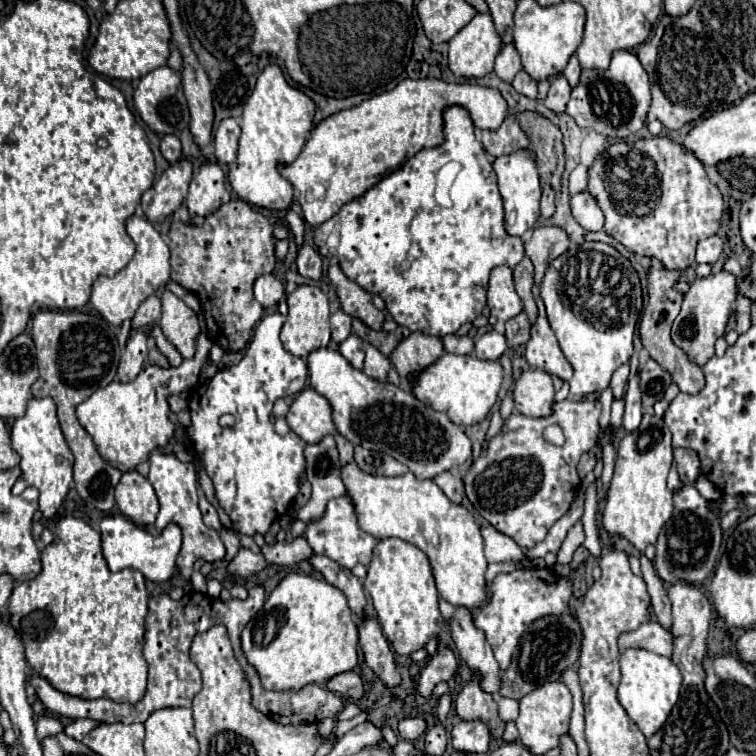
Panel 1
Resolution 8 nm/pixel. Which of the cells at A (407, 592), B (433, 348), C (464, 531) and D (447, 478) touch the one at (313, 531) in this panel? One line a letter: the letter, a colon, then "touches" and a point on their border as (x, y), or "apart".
A: touches (372, 552)
B: apart
C: touches (356, 519)
D: apart

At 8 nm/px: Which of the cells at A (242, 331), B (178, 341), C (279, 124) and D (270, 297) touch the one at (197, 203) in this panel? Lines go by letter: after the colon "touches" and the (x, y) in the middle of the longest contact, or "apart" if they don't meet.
A: touches (218, 207)
B: apart
C: touches (226, 177)
D: apart

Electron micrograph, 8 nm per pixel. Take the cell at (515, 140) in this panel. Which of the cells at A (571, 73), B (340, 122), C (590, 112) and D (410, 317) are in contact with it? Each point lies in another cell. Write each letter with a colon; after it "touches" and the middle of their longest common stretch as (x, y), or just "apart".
A: apart
B: touches (496, 128)
C: apart
D: touches (482, 146)

